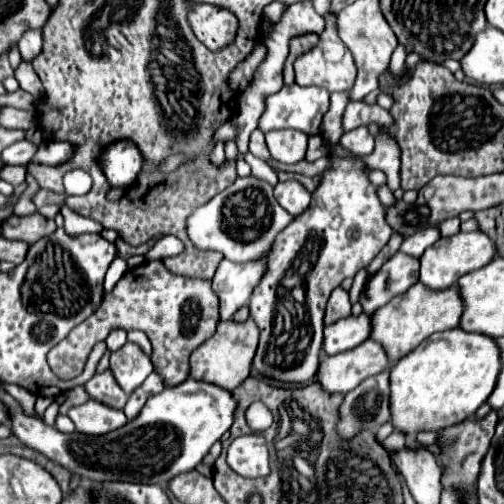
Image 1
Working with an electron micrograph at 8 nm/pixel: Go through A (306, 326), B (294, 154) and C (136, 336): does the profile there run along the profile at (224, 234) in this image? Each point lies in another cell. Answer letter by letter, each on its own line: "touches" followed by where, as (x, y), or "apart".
A: touches (281, 231)
B: apart
C: apart

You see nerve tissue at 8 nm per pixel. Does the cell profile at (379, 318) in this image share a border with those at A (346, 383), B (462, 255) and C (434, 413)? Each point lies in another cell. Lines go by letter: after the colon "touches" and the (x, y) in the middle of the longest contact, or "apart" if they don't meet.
A: touches (383, 347)
B: touches (436, 289)
C: touches (424, 341)

